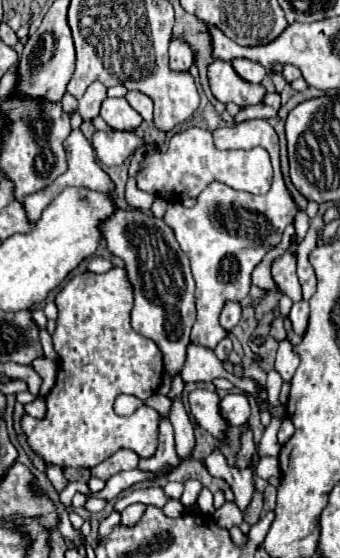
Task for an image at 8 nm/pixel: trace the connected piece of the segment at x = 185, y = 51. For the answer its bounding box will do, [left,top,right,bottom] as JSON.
[169,35,193,71]

